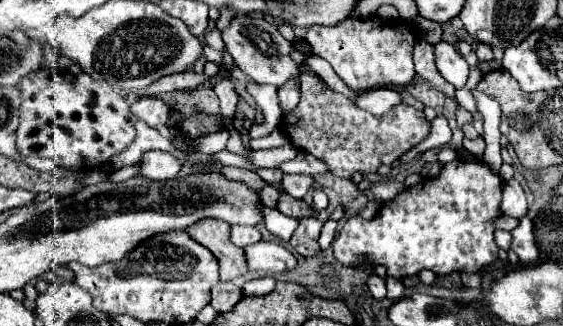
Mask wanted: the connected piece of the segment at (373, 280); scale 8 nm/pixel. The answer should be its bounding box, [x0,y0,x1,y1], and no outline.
[367,275,387,299]

